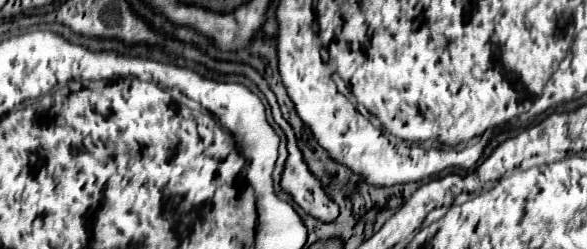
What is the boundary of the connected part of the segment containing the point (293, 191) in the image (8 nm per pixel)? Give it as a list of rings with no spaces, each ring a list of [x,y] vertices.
[[[271,96],[271,98],[267,98],[267,100],[269,100],[269,104],[271,104],[275,122],[283,128],[283,132],[285,132],[285,136],[287,136],[287,150],[289,150],[289,156],[287,156],[285,172],[283,172],[283,178],[281,178],[283,190],[289,192],[289,194],[293,196],[293,200],[295,200],[309,216],[313,216],[313,218],[317,218],[317,220],[321,220],[321,222],[333,222],[333,220],[339,216],[339,206],[337,206],[337,202],[327,194],[327,190],[323,188],[323,184],[319,182],[319,178],[309,170],[309,166],[307,166],[307,162],[305,162],[305,158],[303,158],[299,146],[297,146],[297,138],[295,138],[293,128],[291,128],[289,122],[281,116],[281,108],[279,108],[279,104],[277,104],[277,98]]]

